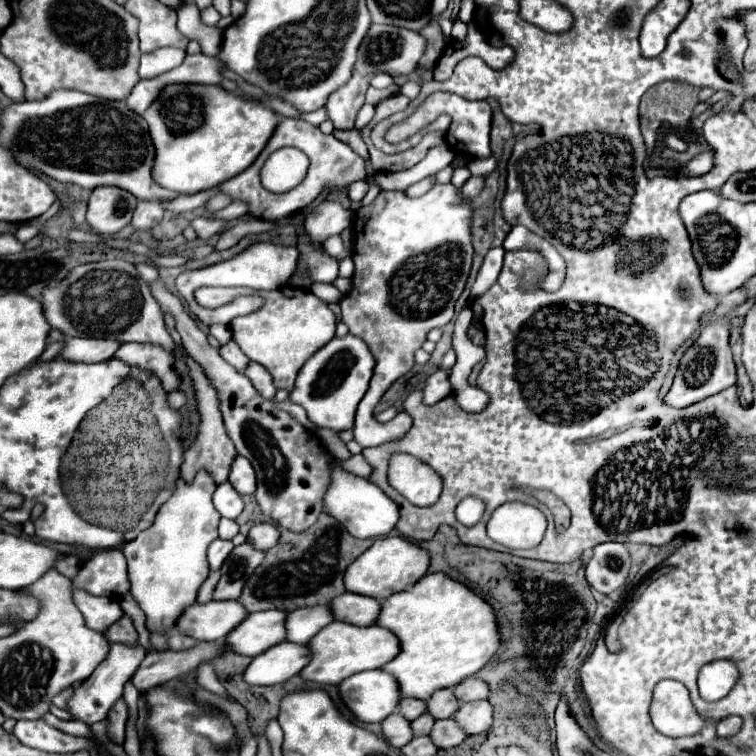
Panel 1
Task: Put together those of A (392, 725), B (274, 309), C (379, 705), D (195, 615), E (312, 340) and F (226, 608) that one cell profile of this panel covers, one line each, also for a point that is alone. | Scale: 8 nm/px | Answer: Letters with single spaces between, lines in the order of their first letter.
A
B E
C
D F

